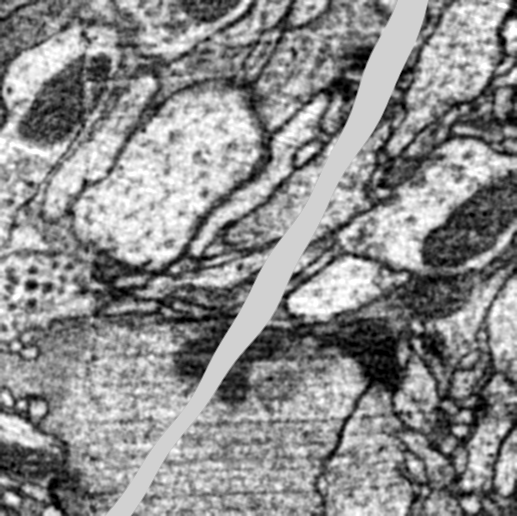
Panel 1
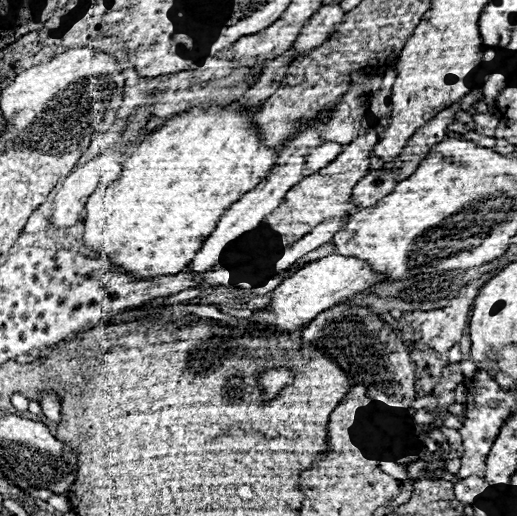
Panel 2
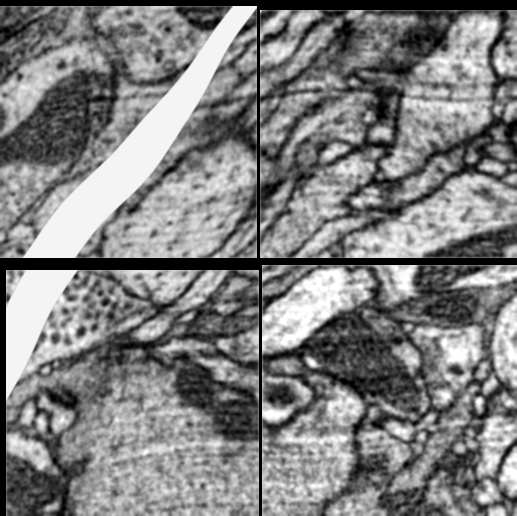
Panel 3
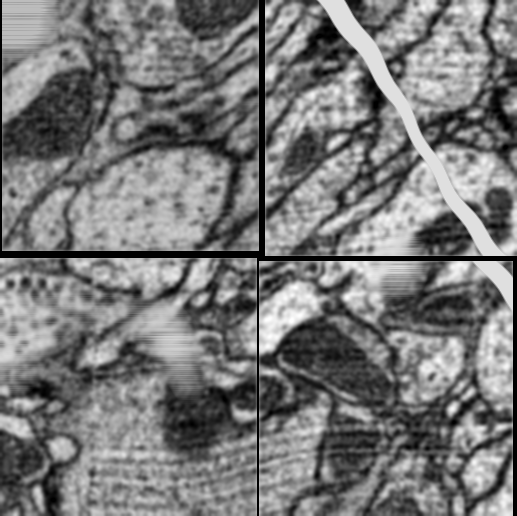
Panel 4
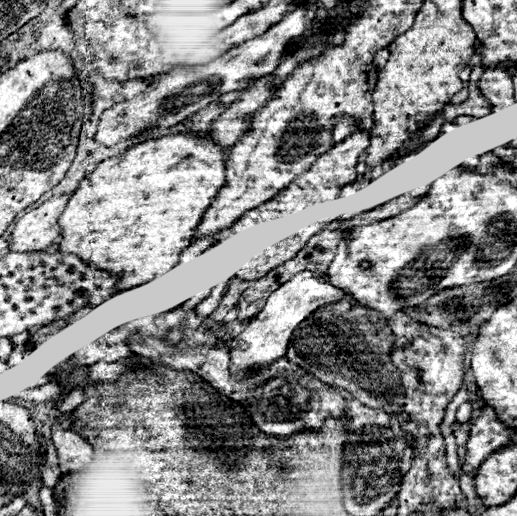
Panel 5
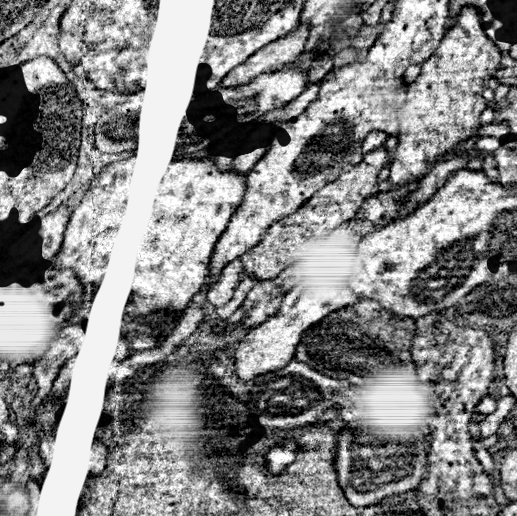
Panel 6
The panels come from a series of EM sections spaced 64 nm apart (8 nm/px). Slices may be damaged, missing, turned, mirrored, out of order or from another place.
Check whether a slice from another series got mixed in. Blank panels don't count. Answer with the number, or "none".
none

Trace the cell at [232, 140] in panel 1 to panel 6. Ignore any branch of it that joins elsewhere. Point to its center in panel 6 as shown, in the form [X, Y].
[149, 240]

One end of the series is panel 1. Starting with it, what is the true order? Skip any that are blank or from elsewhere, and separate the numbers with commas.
1, 2, 3, 4, 5, 6

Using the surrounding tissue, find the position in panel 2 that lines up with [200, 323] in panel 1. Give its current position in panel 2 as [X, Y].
[221, 318]

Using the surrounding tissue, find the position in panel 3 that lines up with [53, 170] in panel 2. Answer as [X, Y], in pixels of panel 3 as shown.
[43, 176]

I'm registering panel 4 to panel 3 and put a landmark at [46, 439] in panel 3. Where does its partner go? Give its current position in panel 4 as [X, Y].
[30, 420]

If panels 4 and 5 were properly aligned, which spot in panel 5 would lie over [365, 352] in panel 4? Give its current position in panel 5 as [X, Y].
[376, 342]

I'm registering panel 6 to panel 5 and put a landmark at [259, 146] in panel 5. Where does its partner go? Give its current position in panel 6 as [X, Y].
[285, 162]

